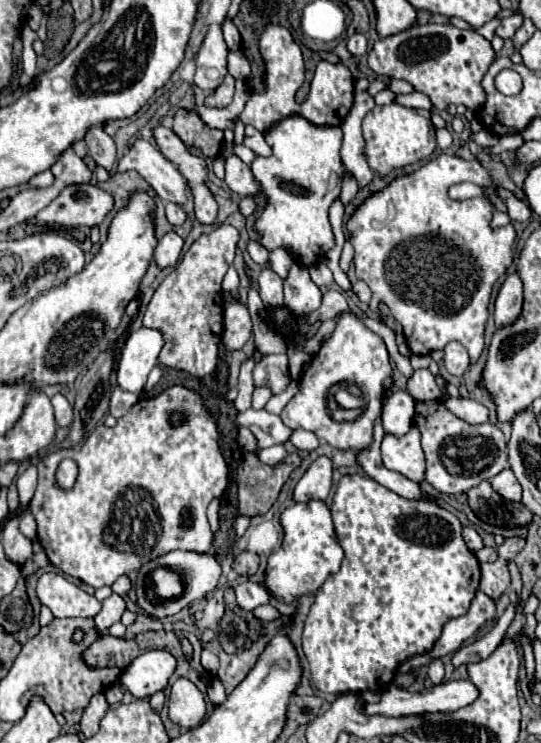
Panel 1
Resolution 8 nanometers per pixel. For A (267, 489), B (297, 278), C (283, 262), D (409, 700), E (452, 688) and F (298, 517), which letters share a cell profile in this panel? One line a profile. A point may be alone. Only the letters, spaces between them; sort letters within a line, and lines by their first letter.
A
B
C
D E
F

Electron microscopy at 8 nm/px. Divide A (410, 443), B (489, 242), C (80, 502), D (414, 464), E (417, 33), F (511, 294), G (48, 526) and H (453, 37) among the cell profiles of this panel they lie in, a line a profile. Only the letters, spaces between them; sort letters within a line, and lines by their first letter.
A D
B
C G
E H
F

